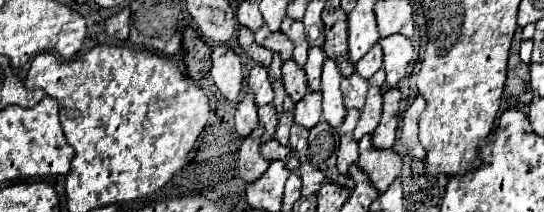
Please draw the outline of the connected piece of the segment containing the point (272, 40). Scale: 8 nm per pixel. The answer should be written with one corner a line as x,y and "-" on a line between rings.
262,25
260,31
256,33
256,43
262,45
262,47
266,47
266,49
270,49
270,51
280,53
282,61
292,59
292,49
294,49
294,45
292,45
292,41
290,41
286,35
282,35
280,31
278,31
278,33
270,33
270,29
266,29
266,25

